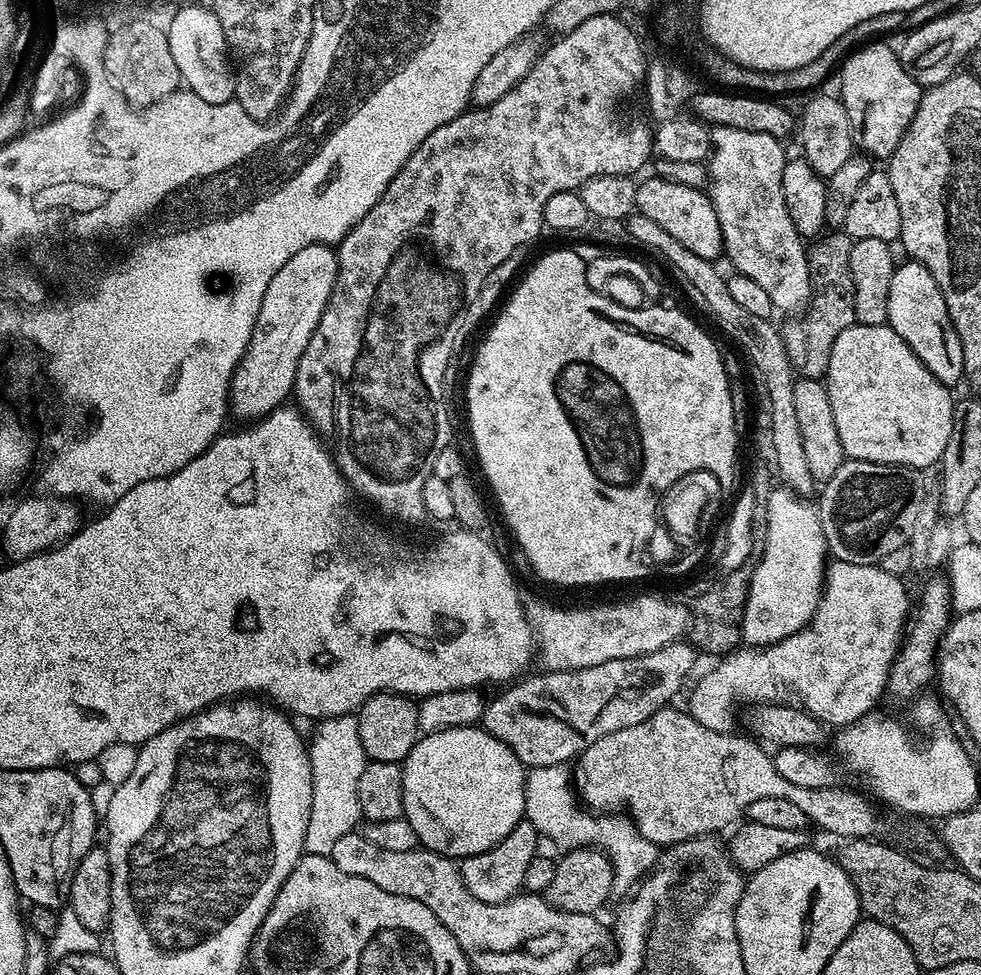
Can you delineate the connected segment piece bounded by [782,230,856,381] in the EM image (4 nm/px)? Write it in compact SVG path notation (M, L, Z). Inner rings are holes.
M834 230L828 235L830 236L821 235L813 243L817 244L807 249L808 269L812 279L812 299L808 301L803 315L789 319L792 321L782 328L786 354L792 363L793 373L806 380L823 381L827 377L830 354L838 334L842 334L842 330L856 323L854 278L850 278L850 250L853 239L843 230Z

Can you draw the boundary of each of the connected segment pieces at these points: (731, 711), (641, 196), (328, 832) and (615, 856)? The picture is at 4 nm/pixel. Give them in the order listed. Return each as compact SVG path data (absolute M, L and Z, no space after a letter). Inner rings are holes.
M833 559L827 565L824 573L824 591L820 593L820 604L816 607L816 613L813 614L812 620L800 632L790 634L786 638L779 640L777 644L767 646L740 646L735 650L721 655L720 660L700 681L696 684L696 689L692 692L692 697L686 705L687 711L702 726L719 732L732 732L736 724L736 711L740 707L755 706L758 704L771 704L773 702L787 702L792 706L799 706L805 712L809 712L815 720L821 720L826 726L843 726L853 724L855 720L862 719L865 714L873 711L880 700L880 695L885 695L888 687L888 672L892 669L892 661L896 659L896 653L902 643L902 637L906 632L906 621L910 616L910 606L908 610L908 592L904 589L905 581L894 574L886 574L886 570L874 564L855 564L854 562L842 562Z
M651 178L652 180L640 180L636 189L636 206L639 215L650 218L671 234L678 238L686 250L694 250L698 258L706 258L710 261L717 259L724 250L722 230L718 226L718 214L714 210L712 201L707 191L682 186L678 182Z
M355 715L335 716L332 719L319 721L315 725L314 736L308 742L309 760L312 776L312 808L310 822L307 823L304 849L307 855L329 856L335 843L343 834L353 831L361 821L360 803L358 802L358 780L367 764L367 756L358 737L358 724Z
M565 765L531 769L524 782L524 815L545 841L557 844L560 850L599 848L612 863L613 889L627 893L636 887L660 859L661 849L642 838L627 819L616 814L597 814L582 806L576 795L573 777Z

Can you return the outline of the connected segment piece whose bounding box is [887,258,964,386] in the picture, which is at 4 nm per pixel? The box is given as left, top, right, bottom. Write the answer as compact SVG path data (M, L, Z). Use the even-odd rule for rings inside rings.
M908 258L897 263L894 278L890 278L890 306L888 307L888 327L894 329L898 338L914 350L914 354L938 378L938 382L955 386L964 380L964 363L962 362L962 342L950 320L946 298L938 290L938 282L918 261Z

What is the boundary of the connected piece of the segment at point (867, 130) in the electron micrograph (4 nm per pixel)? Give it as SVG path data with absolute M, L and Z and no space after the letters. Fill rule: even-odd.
M872 42L867 46L857 47L843 61L838 72L838 97L844 103L846 114L852 123L855 143L872 158L887 158L894 154L900 139L912 124L922 95L921 86L908 73L899 55L893 50L891 52L884 44L887 43Z

